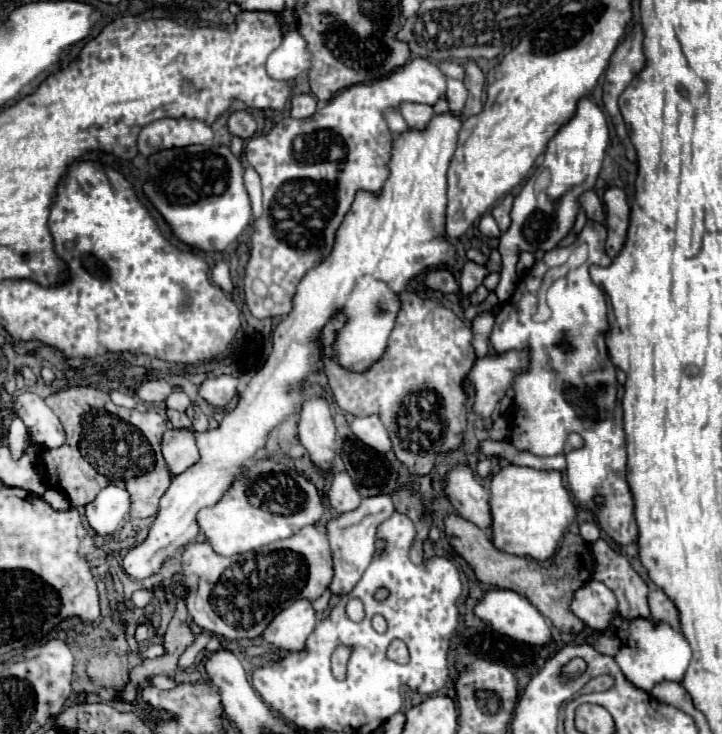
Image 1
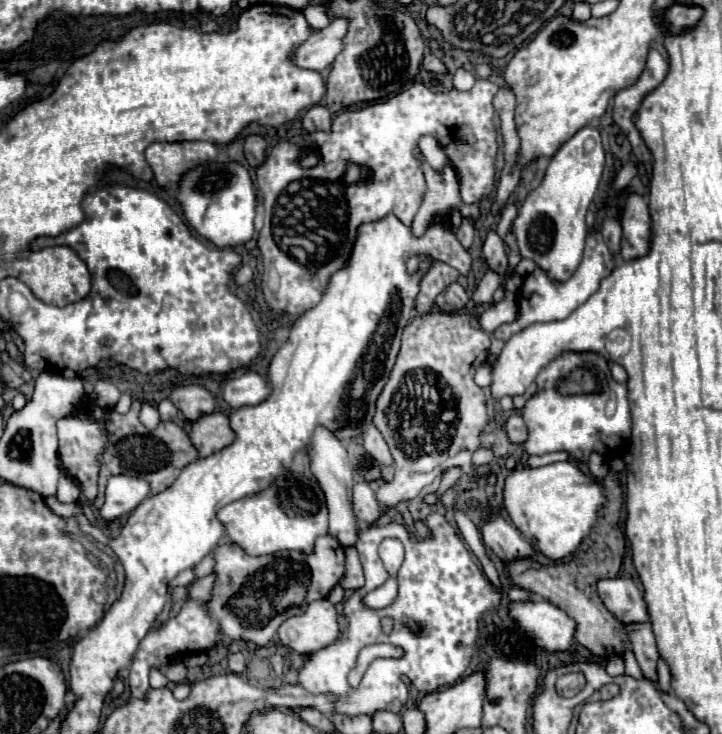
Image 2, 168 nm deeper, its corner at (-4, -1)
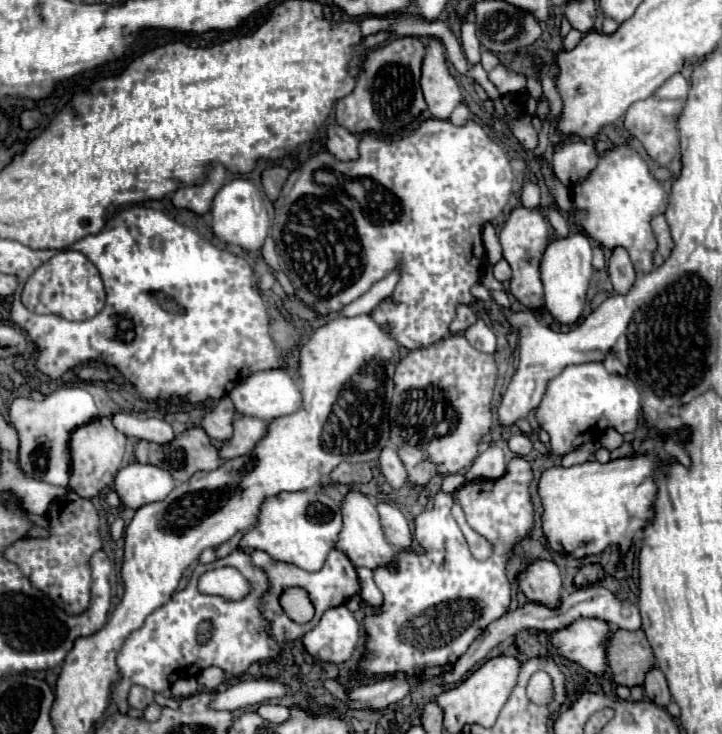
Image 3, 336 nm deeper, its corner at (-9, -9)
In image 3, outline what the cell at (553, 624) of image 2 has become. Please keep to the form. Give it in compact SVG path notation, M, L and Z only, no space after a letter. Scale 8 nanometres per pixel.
M581 618L561 630L555 630L549 636L549 642L555 646L559 656L599 676L607 668L603 640L607 640L609 634L611 626L607 622Z

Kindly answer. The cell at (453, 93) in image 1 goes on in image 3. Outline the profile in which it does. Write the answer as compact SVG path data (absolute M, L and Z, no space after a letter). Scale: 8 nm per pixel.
M467 22L461 24L461 46L463 46L463 52L467 56L467 62L473 66L479 64L481 46L479 46L479 40L475 36L475 24L467 24Z

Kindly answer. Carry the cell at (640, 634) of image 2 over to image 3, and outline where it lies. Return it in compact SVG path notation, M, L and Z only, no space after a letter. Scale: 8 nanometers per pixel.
M653 666L645 676L645 696L663 708L671 702L669 686L667 686L665 674L659 670L659 666Z

